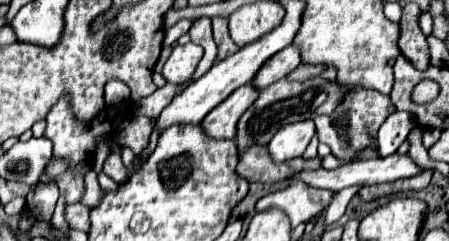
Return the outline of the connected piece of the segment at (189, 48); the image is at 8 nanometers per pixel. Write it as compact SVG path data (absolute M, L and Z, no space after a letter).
M188 42L184 46L176 44L170 58L164 64L162 76L166 78L166 82L182 84L182 82L190 80L200 58L202 58L202 48L198 44L194 44L194 42Z

